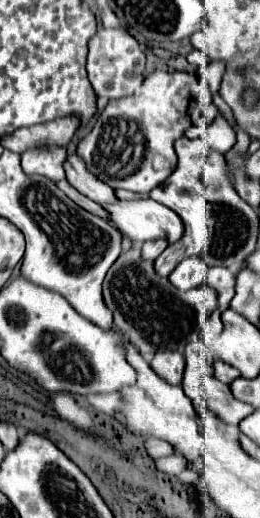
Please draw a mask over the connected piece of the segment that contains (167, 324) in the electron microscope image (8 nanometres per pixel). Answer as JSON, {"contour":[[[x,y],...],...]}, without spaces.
{"contour":[[[133,244],[109,268],[103,282],[103,300],[113,312],[117,328],[129,338],[141,354],[155,354],[163,350],[183,352],[199,324],[217,308],[217,296],[211,286],[201,284],[193,290],[177,290],[169,278],[155,272],[151,260],[141,258],[141,244]]]}

